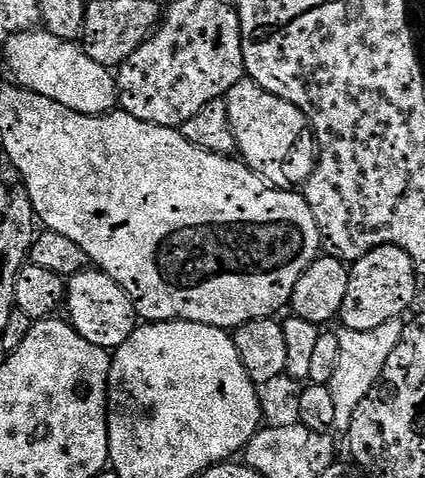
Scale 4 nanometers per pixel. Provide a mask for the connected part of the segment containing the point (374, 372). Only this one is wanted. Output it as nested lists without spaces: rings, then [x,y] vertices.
[[[401,318],[387,322],[380,332],[367,333],[363,331],[341,332],[338,337],[338,358],[336,370],[332,372],[330,388],[334,397],[334,405],[337,409],[336,427],[346,429],[352,423],[360,404],[372,394],[374,388],[379,384],[384,367],[388,364],[392,350],[400,344],[404,335]]]

